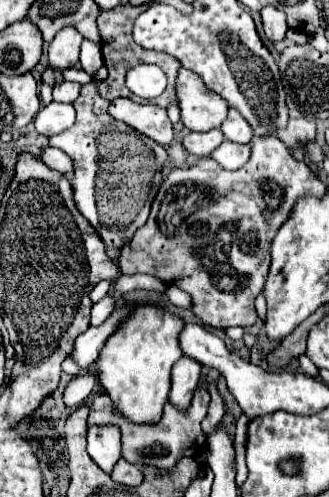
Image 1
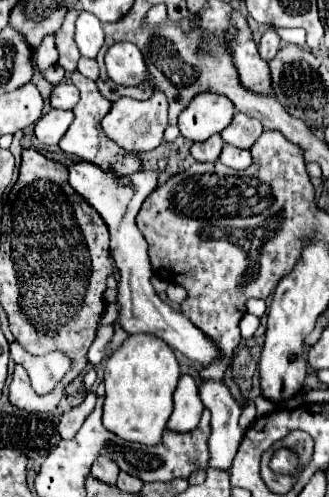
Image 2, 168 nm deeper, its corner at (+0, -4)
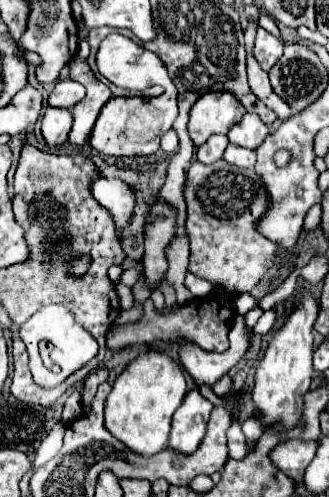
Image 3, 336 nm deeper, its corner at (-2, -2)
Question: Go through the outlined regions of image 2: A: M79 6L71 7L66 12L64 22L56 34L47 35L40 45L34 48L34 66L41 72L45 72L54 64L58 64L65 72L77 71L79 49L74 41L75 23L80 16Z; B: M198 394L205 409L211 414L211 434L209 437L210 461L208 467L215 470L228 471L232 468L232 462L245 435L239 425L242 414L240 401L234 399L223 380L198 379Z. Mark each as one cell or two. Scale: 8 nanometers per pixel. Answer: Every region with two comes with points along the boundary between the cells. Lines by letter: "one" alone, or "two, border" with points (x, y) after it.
A: two, border (55, 34), (54, 42), (58, 54), (57, 63)
B: one

